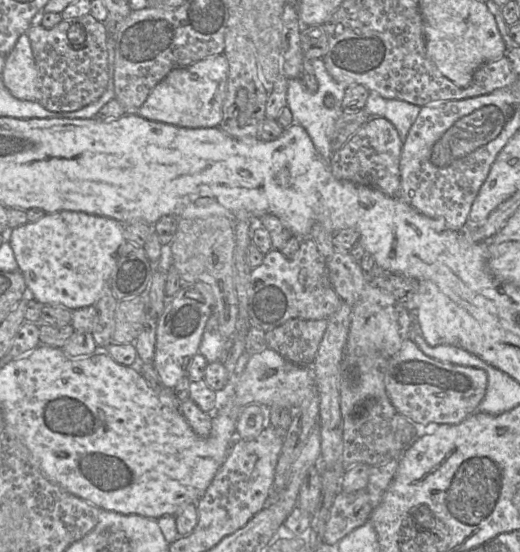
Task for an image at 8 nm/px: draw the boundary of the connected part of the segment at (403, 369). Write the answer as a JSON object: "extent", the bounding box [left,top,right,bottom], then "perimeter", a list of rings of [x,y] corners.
{"extent":[385,339,487,424],"perimeter":[[[409,339],[387,361],[385,387],[394,408],[413,424],[459,424],[475,413],[487,388],[482,369],[443,363],[423,354]]]}

